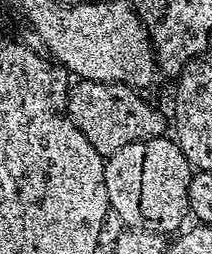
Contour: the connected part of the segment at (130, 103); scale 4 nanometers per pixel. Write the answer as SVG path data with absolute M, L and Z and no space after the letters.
M84 79L71 86L70 93L66 96L66 114L74 122L76 129L80 129L84 137L88 137L92 149L96 149L96 153L103 157L109 157L124 149L124 145L139 143L141 139L160 139L167 134L167 116L165 119L148 100L141 99L138 95L141 94L135 88L127 87L124 83L97 83Z

